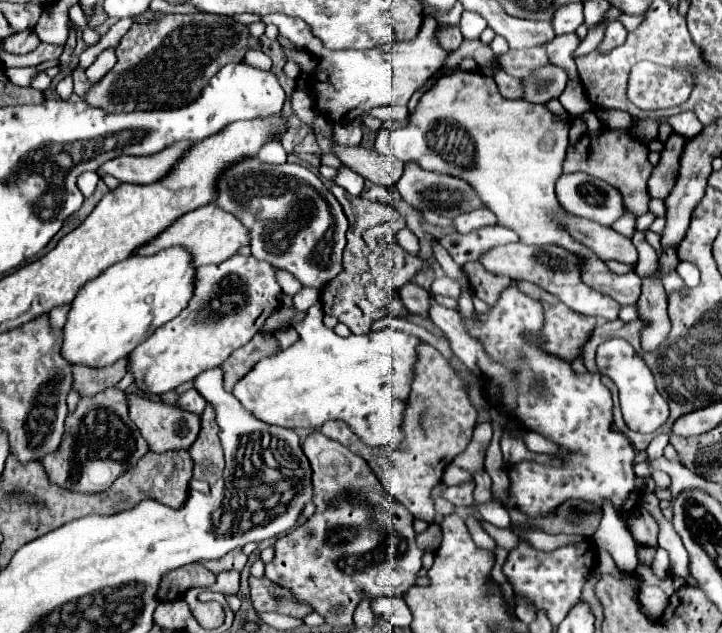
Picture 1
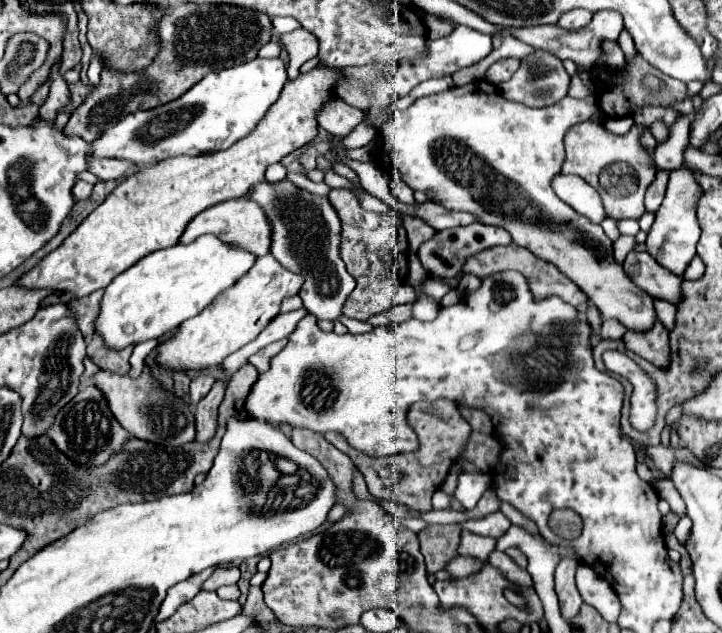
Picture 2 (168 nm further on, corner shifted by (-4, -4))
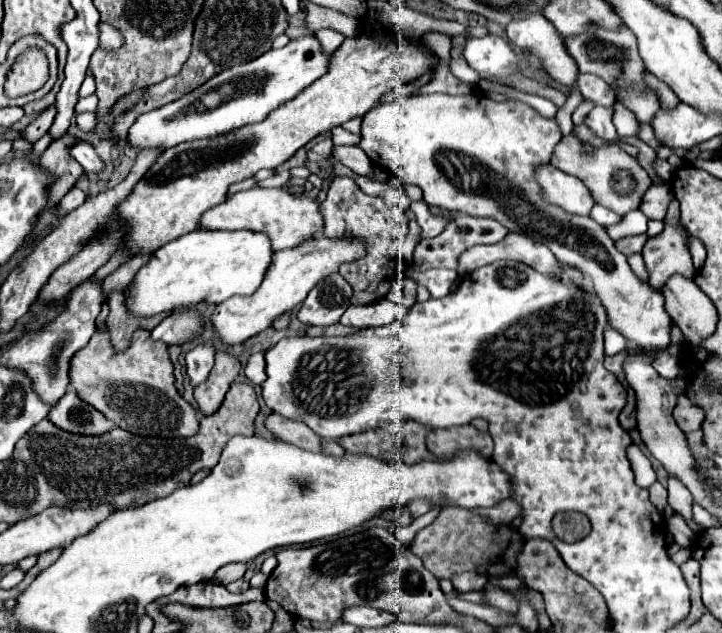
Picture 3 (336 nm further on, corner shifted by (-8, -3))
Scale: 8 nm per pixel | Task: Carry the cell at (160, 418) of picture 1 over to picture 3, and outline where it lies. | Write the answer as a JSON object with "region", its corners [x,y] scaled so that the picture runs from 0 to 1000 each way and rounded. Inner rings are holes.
{"region":[[[150,523],[147,526],[130,526],[125,542],[108,555],[108,561],[97,570],[97,605],[108,618],[108,624],[141,649],[150,662],[155,662],[163,675],[172,681],[199,687],[199,690],[263,690],[274,681],[274,652],[271,646],[252,630],[252,624],[241,611],[241,580],[233,564],[233,548],[224,539],[211,539],[205,523],[188,523],[183,545],[172,558],[161,558],[152,545]]]}

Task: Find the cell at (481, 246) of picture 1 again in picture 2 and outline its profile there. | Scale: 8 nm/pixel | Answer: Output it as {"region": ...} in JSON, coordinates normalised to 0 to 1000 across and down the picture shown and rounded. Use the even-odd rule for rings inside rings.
{"region":[[[654,351],[648,357],[632,357],[632,360],[618,360],[612,367],[604,367],[598,379],[587,382],[579,392],[579,408],[582,408],[584,420],[590,423],[590,430],[598,430],[609,439],[629,439],[637,433],[637,423],[648,404],[662,401],[673,392],[681,392],[690,385],[706,385],[706,382],[709,382],[709,376],[698,360],[668,354],[668,351]]]}

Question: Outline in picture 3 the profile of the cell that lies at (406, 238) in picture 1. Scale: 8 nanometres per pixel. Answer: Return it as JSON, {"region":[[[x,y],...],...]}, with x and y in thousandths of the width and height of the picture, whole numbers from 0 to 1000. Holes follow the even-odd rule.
{"region":[[[529,472],[518,482],[504,482],[504,485],[490,485],[485,482],[476,498],[471,501],[474,513],[488,513],[488,517],[526,517],[526,513],[537,513],[543,507],[551,507],[557,501],[562,501],[568,488],[557,485],[557,482],[546,482],[537,472]]]}

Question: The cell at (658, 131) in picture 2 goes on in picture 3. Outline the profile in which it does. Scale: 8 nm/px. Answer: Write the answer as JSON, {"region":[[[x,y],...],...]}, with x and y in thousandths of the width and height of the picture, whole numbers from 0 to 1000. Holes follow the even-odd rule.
{"region":[[[861,39],[856,49],[839,49],[837,43],[817,43],[806,55],[792,55],[789,62],[781,58],[784,81],[798,96],[803,115],[823,115],[834,122],[845,137],[853,137],[853,153],[884,185],[886,194],[900,194],[906,182],[914,175],[914,163],[906,144],[900,144],[889,125],[892,100],[881,77],[881,58]]]}

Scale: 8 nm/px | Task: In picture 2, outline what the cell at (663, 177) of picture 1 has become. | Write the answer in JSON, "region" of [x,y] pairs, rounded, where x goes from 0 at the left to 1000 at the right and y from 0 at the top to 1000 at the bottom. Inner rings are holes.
{"region":[[[911,272],[906,288],[898,294],[898,303],[895,303],[895,332],[898,335],[909,335],[920,316],[920,306],[922,306],[922,291],[925,291],[925,272]]]}

